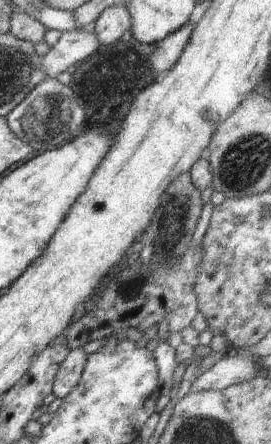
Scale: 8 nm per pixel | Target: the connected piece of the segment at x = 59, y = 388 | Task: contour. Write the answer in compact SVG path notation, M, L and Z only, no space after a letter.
M83 349L70 350L59 368L55 382L53 382L52 393L58 398L64 399L69 396L79 380L87 362L87 354Z

